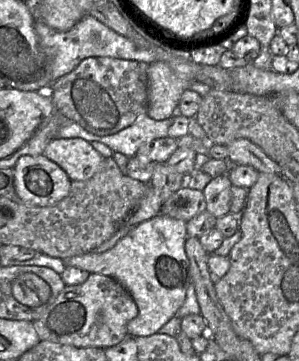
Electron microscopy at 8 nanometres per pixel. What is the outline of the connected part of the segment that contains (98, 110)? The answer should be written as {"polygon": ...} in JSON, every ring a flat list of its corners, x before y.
{"polygon":[[88,57,70,73,51,84,50,96,56,109,67,119,98,136,116,134,132,125,148,109,148,66,145,62,111,57]]}

